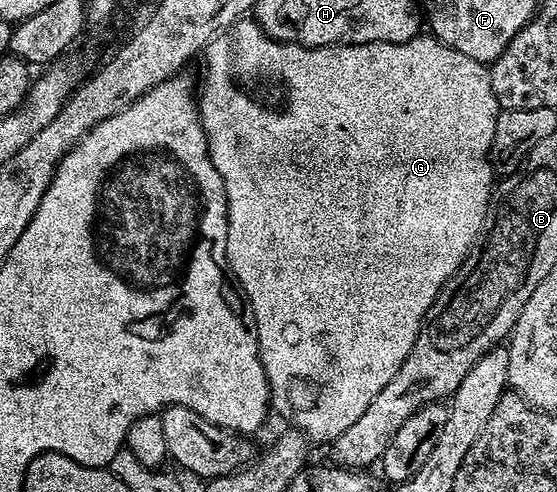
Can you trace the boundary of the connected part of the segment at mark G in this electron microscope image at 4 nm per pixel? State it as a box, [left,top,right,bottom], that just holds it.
[197,17,501,445]

